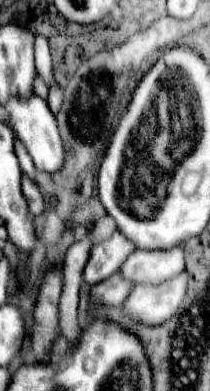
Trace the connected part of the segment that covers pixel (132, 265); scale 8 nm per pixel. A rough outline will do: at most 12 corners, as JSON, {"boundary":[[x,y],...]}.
{"boundary":[[182,246],[136,250],[120,268],[134,284],[184,270]]}

